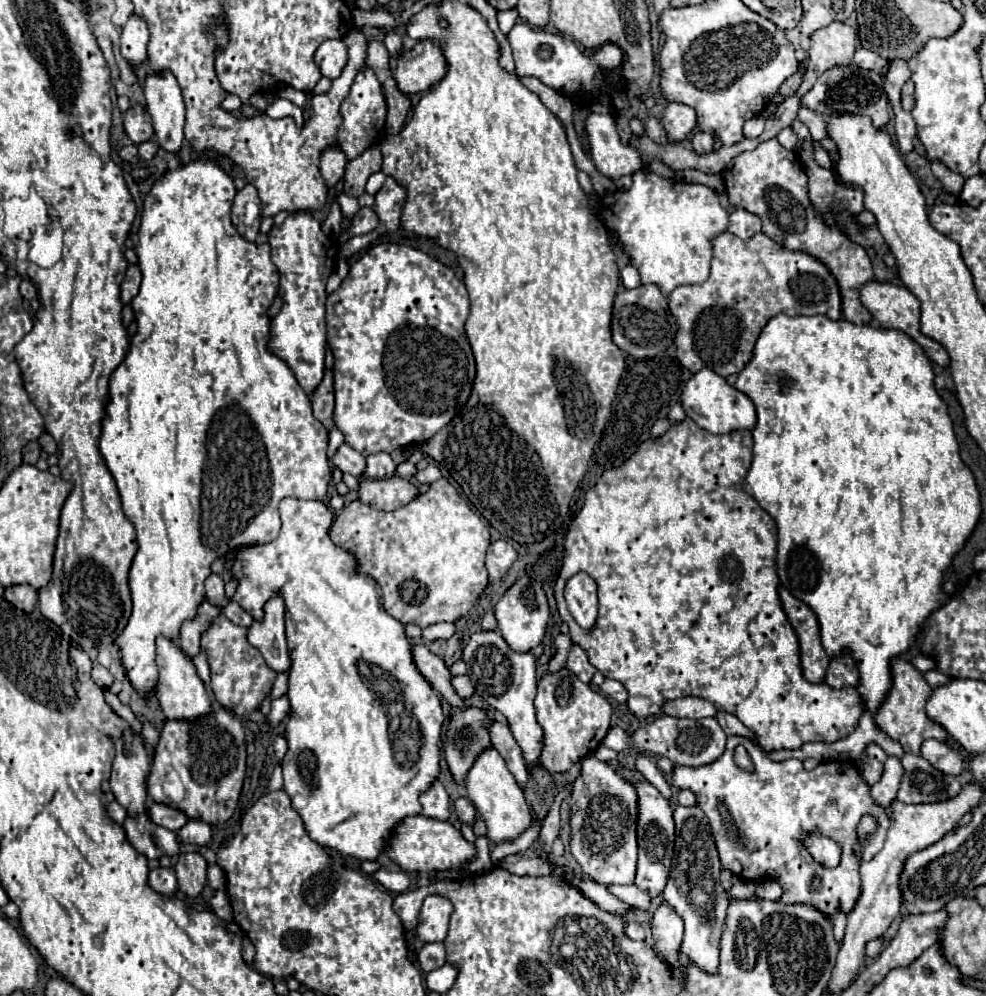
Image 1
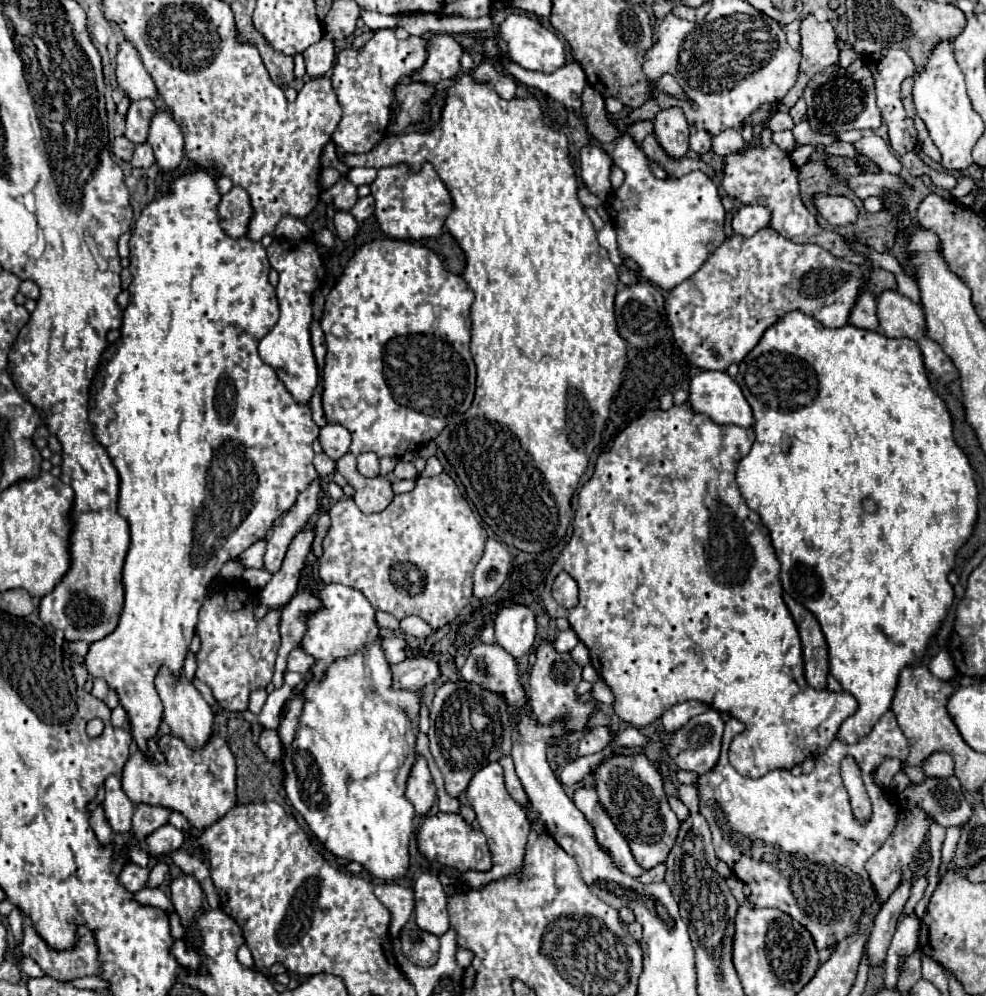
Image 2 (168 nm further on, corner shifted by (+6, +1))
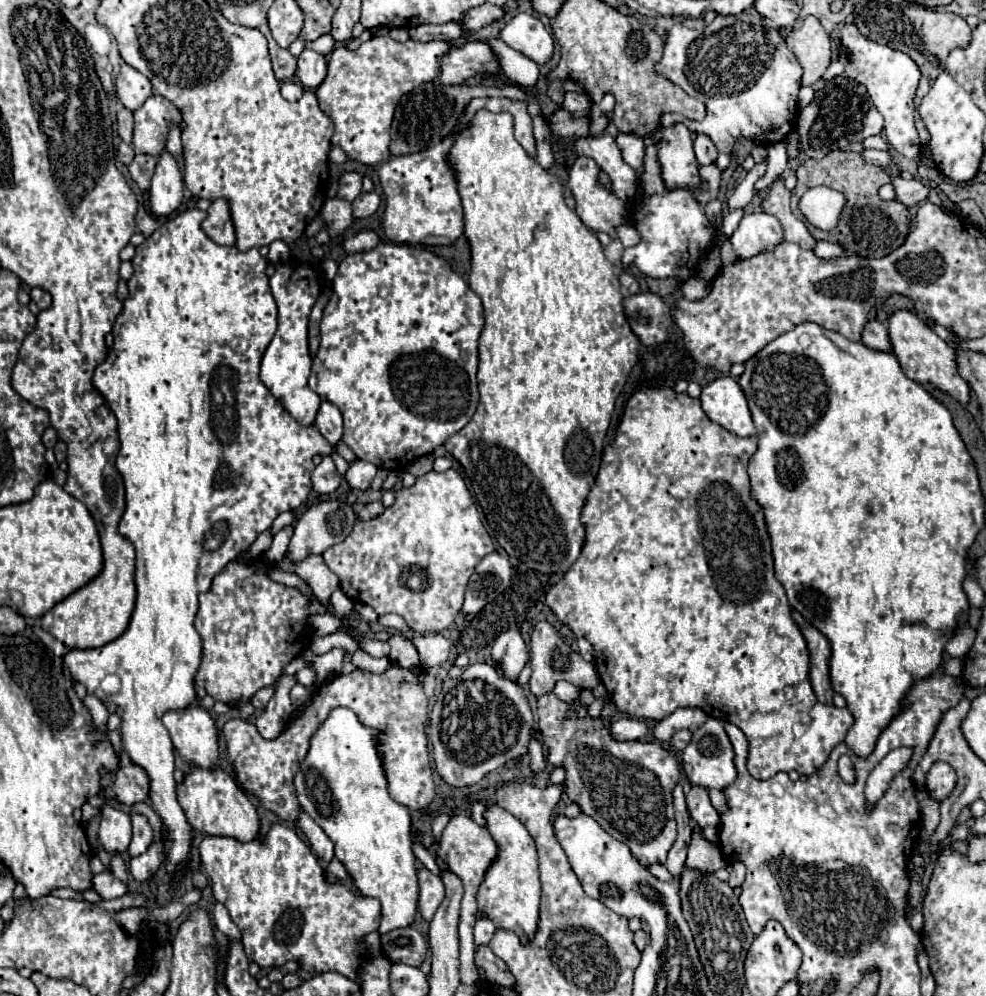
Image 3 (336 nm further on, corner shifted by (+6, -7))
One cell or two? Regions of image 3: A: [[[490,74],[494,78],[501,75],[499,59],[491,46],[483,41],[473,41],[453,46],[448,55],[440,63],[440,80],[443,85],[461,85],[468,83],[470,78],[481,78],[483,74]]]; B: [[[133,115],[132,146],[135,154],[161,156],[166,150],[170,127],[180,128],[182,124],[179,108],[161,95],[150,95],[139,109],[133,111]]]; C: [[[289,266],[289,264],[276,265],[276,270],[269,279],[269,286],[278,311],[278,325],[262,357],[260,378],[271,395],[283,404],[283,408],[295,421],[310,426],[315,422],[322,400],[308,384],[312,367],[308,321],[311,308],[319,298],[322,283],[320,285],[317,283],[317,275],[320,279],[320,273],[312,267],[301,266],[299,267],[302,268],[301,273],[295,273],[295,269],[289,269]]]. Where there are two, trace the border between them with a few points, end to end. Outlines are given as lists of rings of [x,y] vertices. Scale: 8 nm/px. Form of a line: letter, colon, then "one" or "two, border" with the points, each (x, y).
A: one
B: one
C: one

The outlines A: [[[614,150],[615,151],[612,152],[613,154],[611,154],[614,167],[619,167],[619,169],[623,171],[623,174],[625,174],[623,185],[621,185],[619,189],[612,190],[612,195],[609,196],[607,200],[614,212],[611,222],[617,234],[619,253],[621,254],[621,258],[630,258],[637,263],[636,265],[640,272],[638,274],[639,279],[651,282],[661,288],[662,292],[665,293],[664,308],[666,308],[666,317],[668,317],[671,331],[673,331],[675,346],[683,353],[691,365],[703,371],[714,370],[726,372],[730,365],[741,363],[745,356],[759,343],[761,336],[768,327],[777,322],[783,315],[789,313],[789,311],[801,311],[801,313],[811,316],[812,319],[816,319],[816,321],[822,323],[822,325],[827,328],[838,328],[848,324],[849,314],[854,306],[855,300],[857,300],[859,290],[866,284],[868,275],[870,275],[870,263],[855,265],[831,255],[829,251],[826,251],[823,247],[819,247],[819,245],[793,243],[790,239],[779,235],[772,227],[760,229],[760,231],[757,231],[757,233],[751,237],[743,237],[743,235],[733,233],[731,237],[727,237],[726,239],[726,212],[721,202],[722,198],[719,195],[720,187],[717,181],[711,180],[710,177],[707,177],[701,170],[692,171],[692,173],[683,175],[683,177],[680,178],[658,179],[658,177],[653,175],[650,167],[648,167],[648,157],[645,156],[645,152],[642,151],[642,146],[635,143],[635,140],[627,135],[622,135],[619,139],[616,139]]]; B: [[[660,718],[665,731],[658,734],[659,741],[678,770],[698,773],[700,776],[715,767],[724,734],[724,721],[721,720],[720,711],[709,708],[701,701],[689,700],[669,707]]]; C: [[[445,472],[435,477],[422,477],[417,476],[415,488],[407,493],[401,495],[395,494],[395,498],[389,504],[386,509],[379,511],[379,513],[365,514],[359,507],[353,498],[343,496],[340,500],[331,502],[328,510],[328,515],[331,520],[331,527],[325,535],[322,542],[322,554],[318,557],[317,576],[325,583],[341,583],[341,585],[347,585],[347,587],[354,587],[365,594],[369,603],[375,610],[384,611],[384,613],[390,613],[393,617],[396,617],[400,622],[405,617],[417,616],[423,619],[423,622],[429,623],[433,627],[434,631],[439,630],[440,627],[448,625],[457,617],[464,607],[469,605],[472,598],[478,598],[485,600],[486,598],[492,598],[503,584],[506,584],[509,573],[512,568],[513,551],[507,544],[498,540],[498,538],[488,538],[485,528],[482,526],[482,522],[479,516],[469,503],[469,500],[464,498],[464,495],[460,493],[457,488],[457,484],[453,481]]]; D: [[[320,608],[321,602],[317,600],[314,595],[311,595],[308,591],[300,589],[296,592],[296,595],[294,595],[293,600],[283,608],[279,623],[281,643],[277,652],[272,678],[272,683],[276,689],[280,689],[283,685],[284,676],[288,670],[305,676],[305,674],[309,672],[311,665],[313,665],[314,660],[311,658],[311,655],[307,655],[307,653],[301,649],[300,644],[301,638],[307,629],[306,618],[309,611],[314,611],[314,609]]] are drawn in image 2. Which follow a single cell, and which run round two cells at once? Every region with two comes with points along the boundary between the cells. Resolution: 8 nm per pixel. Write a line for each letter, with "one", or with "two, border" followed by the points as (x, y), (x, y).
A: two, border (725, 237), (724, 241), (704, 260), (691, 276), (665, 293)
B: two, border (710, 708), (692, 716), (679, 728), (673, 731), (665, 731)
C: two, border (487, 537), (482, 554), (472, 572), (472, 595), (474, 597)
D: two, border (299, 646), (287, 656), (287, 670)

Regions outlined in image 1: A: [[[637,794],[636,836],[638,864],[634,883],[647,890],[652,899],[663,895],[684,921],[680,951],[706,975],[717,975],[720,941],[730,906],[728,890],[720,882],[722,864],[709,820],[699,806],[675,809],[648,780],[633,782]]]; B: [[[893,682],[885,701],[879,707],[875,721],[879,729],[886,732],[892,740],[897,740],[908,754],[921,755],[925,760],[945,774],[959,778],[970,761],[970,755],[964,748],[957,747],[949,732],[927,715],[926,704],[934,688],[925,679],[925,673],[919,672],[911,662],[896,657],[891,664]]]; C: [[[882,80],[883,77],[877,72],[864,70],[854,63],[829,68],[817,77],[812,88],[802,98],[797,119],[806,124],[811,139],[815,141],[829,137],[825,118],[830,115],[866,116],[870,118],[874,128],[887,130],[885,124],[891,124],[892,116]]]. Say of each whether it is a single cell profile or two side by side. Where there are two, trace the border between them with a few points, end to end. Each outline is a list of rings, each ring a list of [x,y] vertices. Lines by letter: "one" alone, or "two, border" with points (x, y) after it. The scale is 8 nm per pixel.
A: two, border (674, 809), (675, 837), (673, 854), (662, 894)
B: two, border (920, 754), (921, 745), (927, 739), (939, 739), (955, 747), (963, 755), (965, 762)
C: two, border (800, 107), (809, 107), (825, 117)

